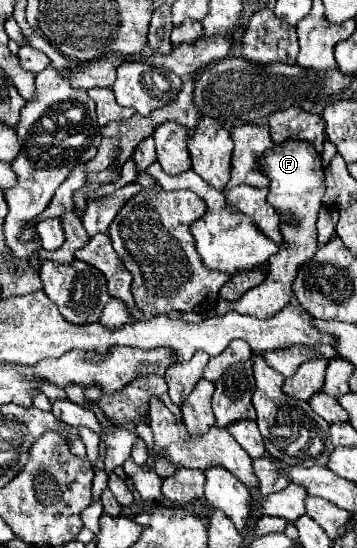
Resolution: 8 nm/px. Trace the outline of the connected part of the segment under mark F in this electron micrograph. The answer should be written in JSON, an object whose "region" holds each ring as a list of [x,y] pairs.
{"region":[[[285,140],[283,144],[273,144],[261,158],[261,172],[269,178],[269,194],[267,202],[281,216],[281,236],[283,248],[271,256],[269,274],[263,284],[245,292],[237,302],[217,302],[217,312],[225,314],[229,310],[237,310],[239,314],[249,314],[257,318],[269,318],[279,312],[283,306],[291,302],[291,282],[297,274],[297,268],[309,260],[317,252],[317,214],[321,208],[321,198],[325,194],[325,166],[323,156],[315,152],[313,144],[305,140]]]}

